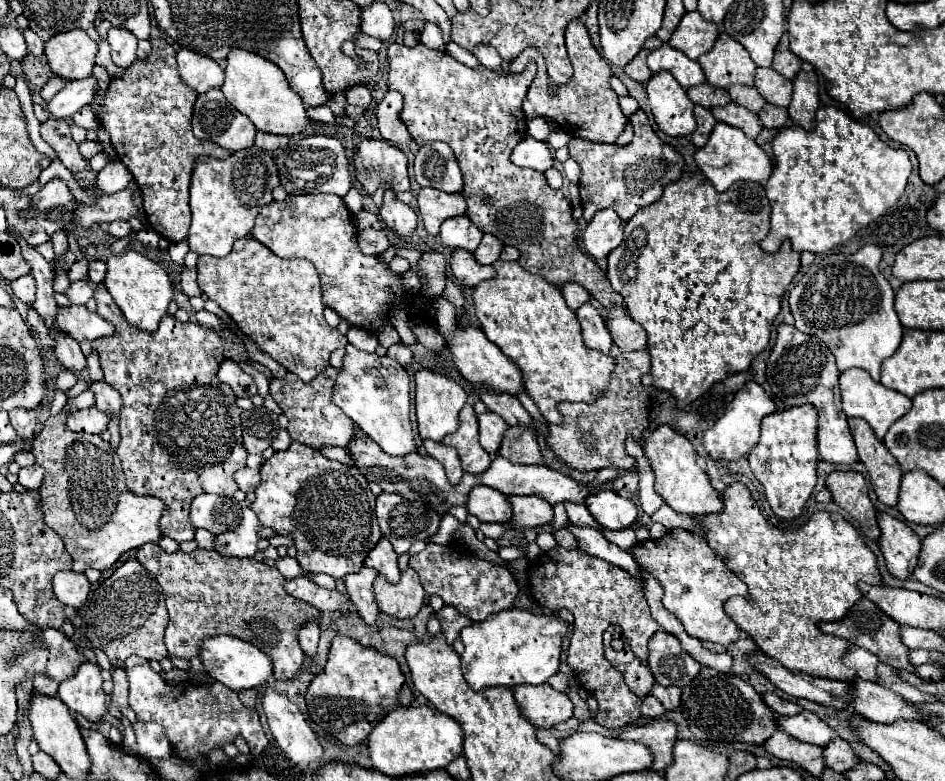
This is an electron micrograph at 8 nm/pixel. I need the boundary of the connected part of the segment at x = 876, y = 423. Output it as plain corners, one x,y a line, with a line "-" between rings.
860,368
844,370
840,374
840,392
842,392
842,404
844,404
846,416
848,418
864,418
872,426
874,434
880,440
884,438
888,428
898,418
902,418
910,410
910,406
912,406
912,400
908,396
904,396
900,392
894,392
894,390
888,390
880,382
874,382
872,376
866,370
860,370

